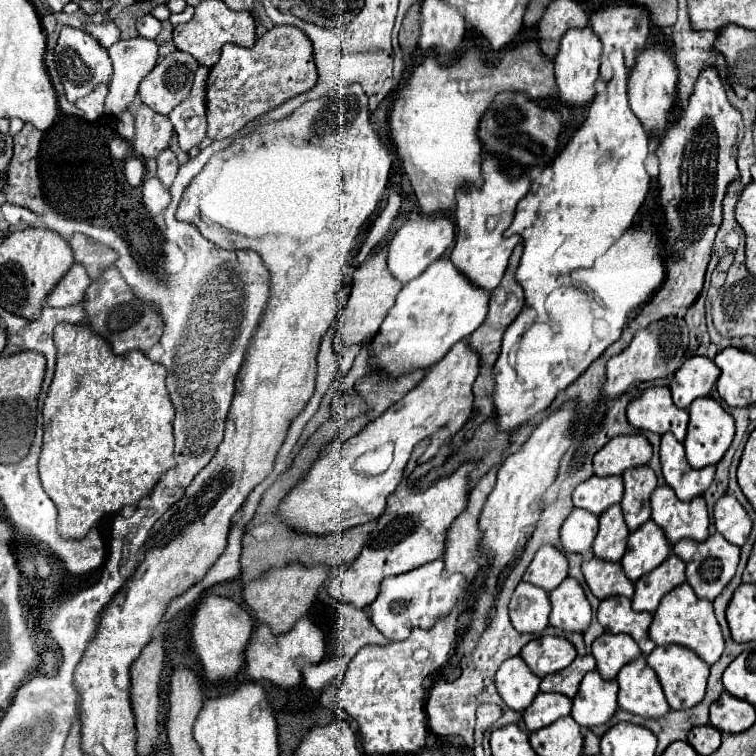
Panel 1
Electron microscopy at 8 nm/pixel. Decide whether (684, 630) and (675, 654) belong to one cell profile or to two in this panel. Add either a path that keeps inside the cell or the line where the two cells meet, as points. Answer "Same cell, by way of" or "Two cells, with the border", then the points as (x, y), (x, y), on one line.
Two cells, with the border (656, 646), (666, 644), (684, 645), (692, 649), (692, 652), (695, 652), (696, 656), (699, 656), (700, 660), (704, 661), (704, 664), (710, 666)

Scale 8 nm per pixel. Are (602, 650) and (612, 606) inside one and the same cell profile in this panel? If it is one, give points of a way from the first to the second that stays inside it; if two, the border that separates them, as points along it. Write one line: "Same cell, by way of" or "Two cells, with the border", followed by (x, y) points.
Two cells, with the border (606, 632), (616, 634), (627, 633), (627, 635), (630, 635), (635, 640), (635, 643), (639, 645), (639, 649), (641, 649), (642, 654)

